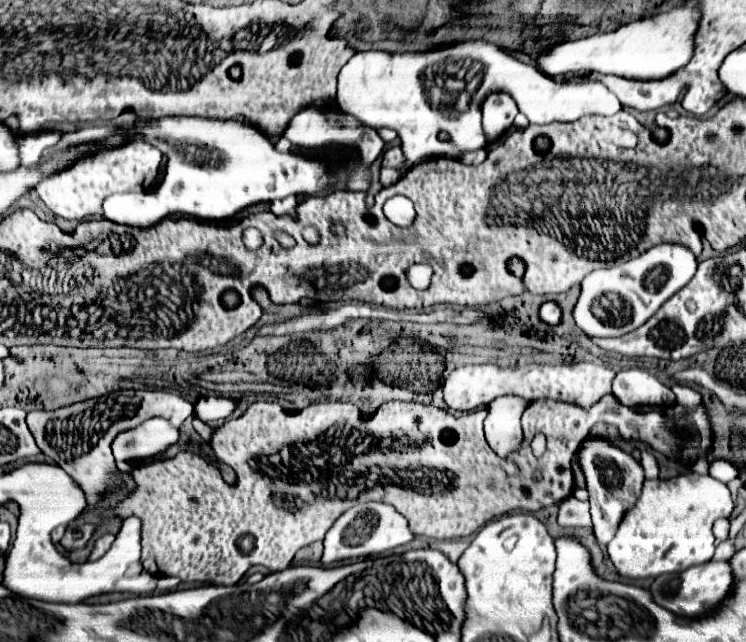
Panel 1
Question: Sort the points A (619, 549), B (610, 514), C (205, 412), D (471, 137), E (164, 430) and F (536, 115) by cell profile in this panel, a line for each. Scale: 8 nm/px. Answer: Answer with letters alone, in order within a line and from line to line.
A
B
C
D F
E

